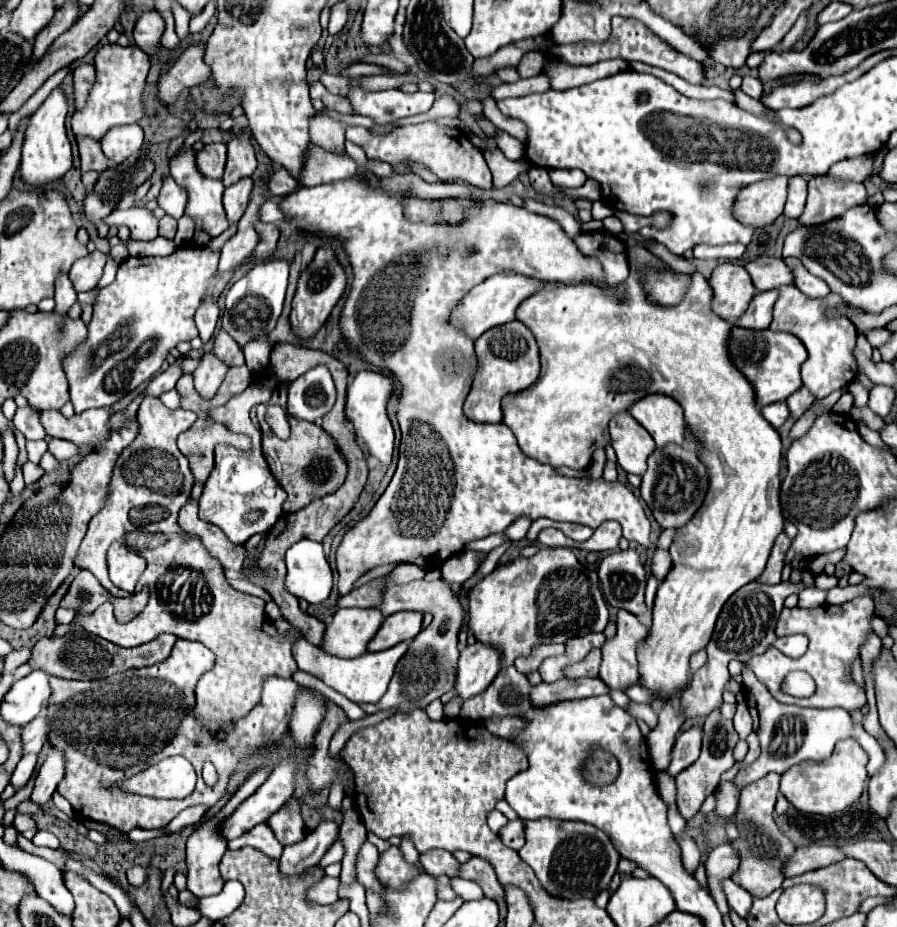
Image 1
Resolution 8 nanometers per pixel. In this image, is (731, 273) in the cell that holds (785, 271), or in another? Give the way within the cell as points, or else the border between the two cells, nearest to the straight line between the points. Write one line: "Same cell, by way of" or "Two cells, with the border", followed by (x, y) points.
Two cells, with the border (743, 262), (744, 267), (747, 269), (747, 272), (749, 273), (749, 276), (751, 276), (753, 286), (755, 286), (756, 288), (756, 293)

